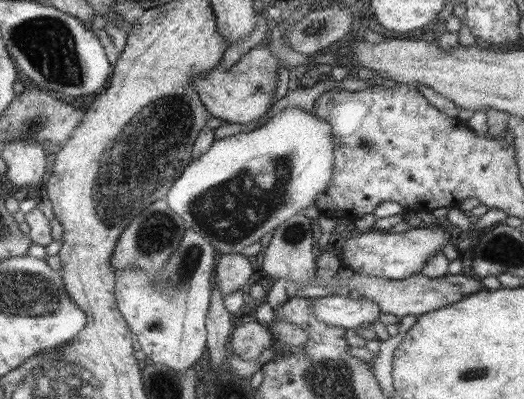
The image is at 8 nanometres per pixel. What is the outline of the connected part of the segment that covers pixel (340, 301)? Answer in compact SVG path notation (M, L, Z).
M344 294L312 299L311 311L319 321L343 329L356 329L364 322L372 324L382 313L374 301L360 297L351 300Z

